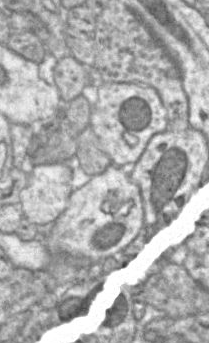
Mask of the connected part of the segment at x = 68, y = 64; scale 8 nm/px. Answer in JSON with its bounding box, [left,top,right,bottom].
[54,56,89,103]

